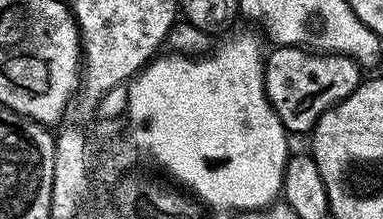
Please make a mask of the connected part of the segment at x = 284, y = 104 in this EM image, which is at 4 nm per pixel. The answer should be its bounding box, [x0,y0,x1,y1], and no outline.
[265,47,363,134]

